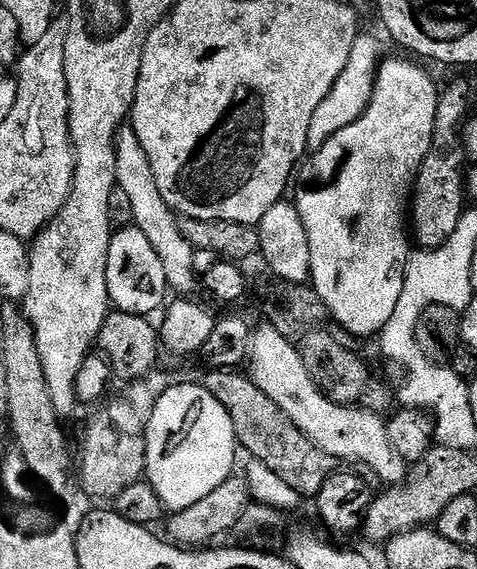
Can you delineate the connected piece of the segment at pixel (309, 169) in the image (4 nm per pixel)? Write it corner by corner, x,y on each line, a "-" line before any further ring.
382,59
365,113
351,126
343,126
299,168
302,184
295,203
303,226
307,226
307,242
311,242
311,285
326,303
332,323
358,338
376,337
387,326
399,303
399,294
403,294
405,267
411,255
407,209
417,172
433,145
439,87
420,68
420,63
409,60

